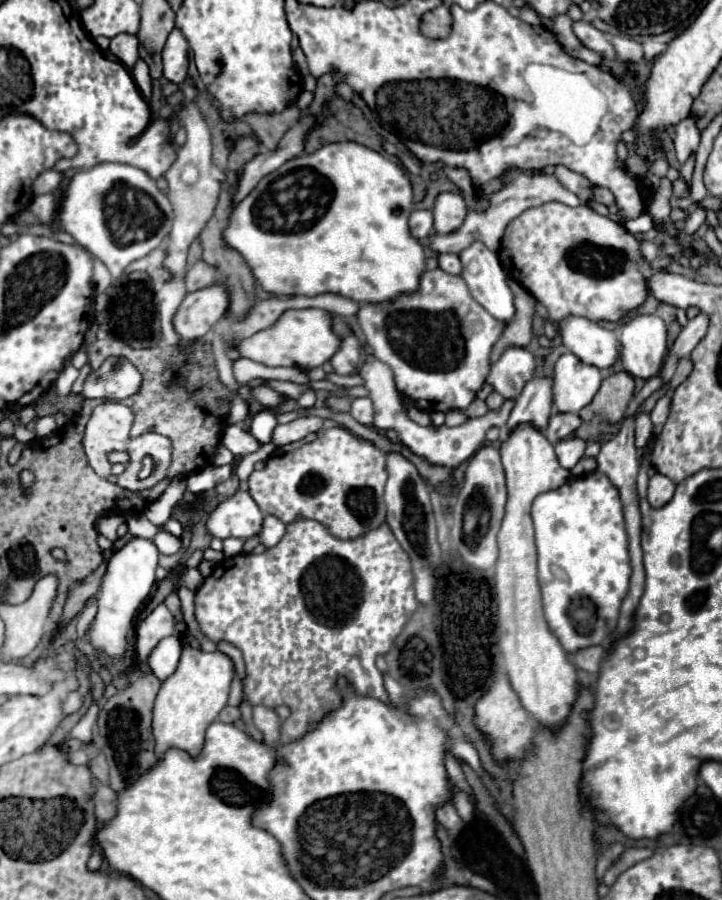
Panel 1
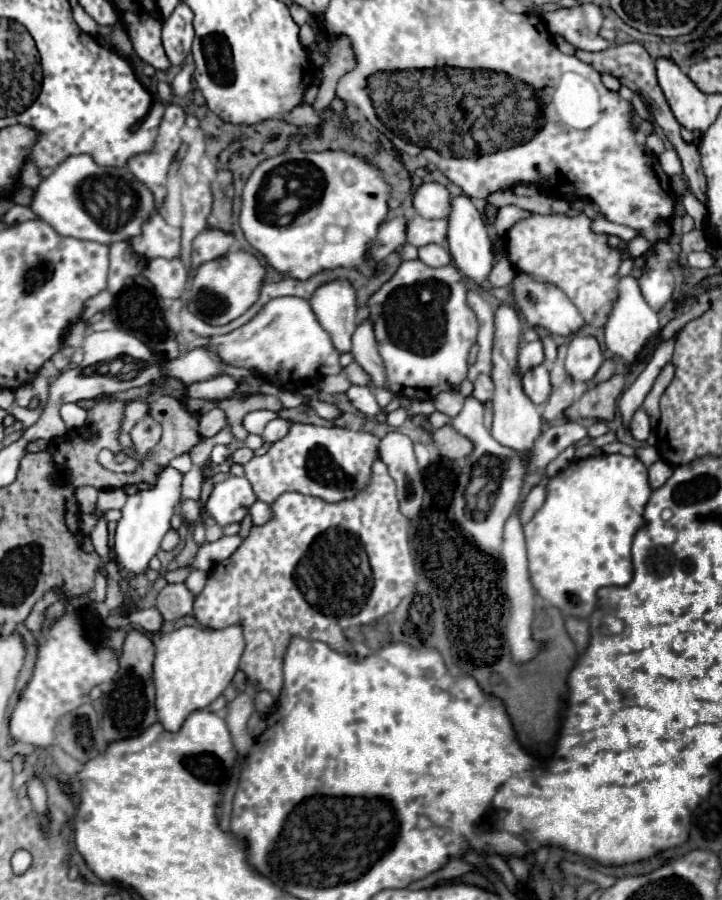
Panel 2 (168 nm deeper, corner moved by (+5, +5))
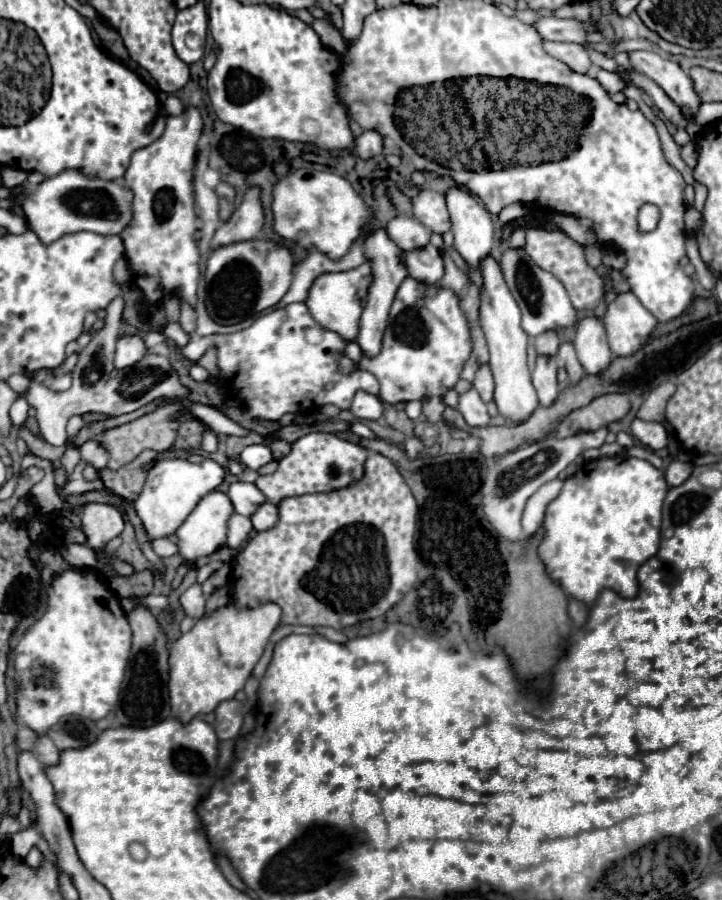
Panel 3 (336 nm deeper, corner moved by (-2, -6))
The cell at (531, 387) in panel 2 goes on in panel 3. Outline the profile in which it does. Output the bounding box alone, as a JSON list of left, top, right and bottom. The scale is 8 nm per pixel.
[533,356,557,406]

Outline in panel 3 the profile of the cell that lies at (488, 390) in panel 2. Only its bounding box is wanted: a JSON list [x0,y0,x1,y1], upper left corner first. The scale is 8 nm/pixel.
[473,364,493,402]

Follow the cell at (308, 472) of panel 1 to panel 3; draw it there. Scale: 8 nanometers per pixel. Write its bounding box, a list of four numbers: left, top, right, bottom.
[255,432,367,504]

